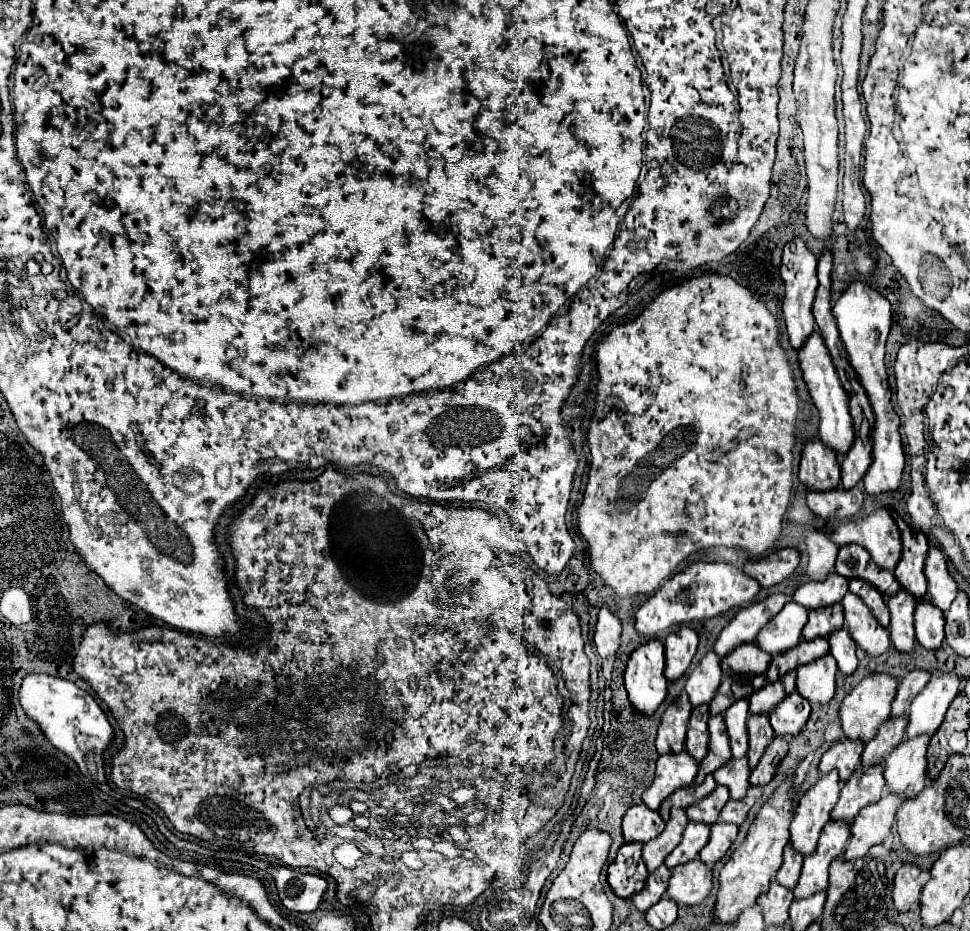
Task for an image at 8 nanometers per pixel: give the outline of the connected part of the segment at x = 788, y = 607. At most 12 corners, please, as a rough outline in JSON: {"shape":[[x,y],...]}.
{"shape":[[795,601],[757,633],[757,645],[777,655],[801,641],[807,609]]}

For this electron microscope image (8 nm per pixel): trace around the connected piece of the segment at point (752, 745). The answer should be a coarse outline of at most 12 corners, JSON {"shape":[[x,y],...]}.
{"shape":[[749,715],[747,761],[753,769],[773,739],[769,715]]}

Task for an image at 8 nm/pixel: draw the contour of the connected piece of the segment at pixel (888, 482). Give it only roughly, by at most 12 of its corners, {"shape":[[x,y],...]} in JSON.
{"shape":[[853,281],[833,315],[875,423],[867,493],[905,467],[883,365],[891,305]]}

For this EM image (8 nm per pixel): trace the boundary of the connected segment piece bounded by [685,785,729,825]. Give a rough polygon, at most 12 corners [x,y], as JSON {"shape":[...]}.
{"shape":[[719,785],[701,801],[687,807],[691,821],[711,825],[729,801],[727,787]]}

